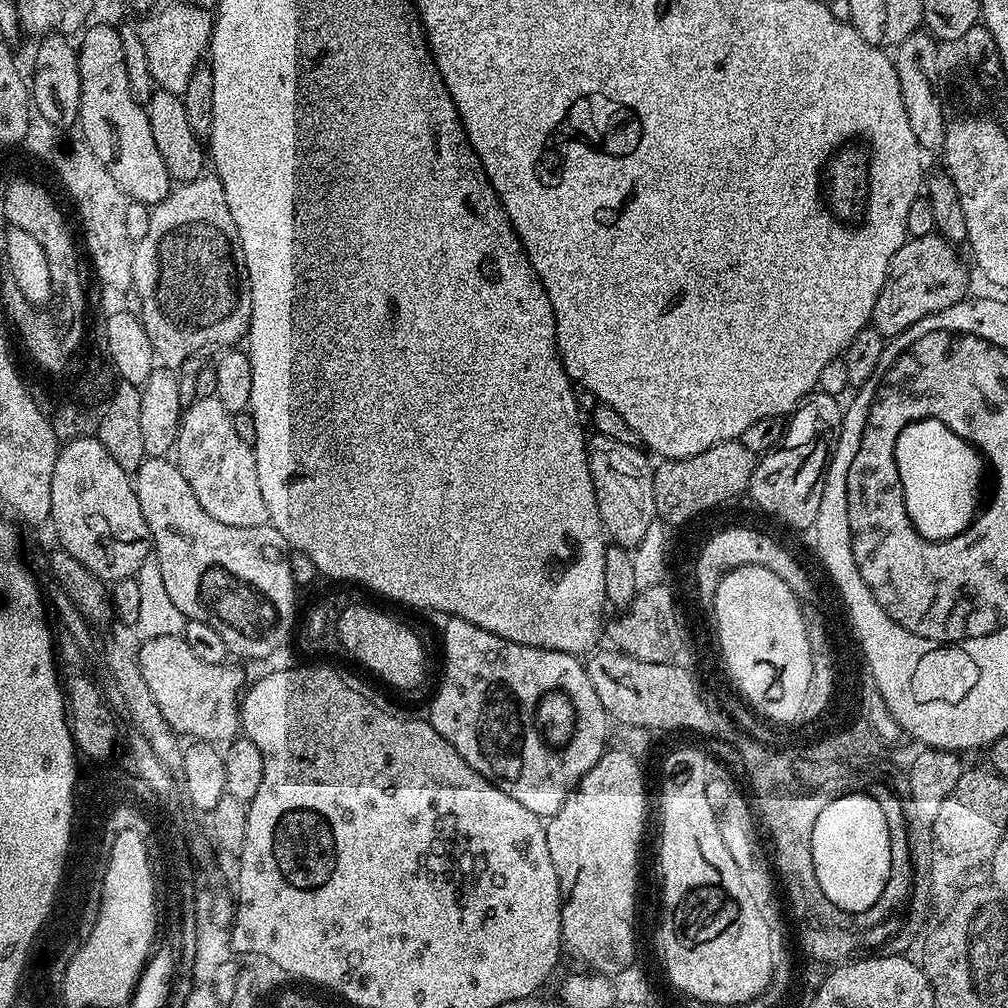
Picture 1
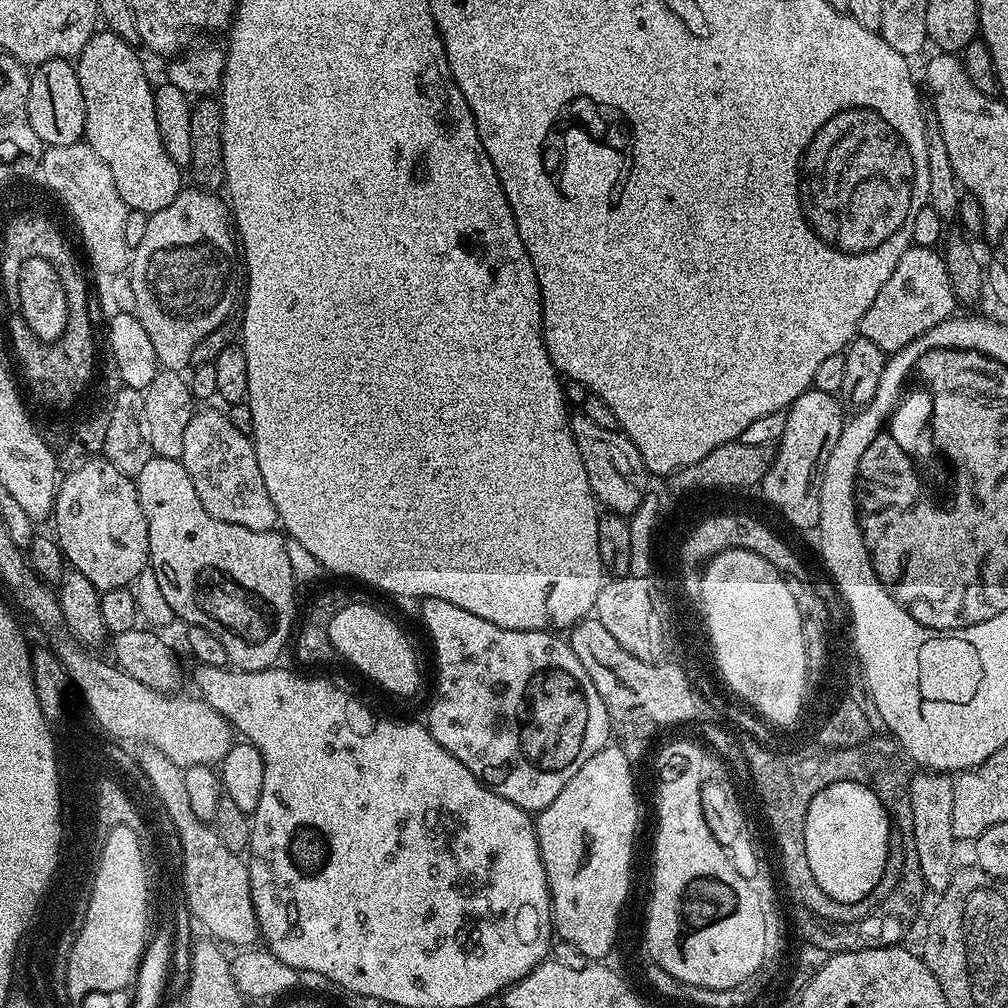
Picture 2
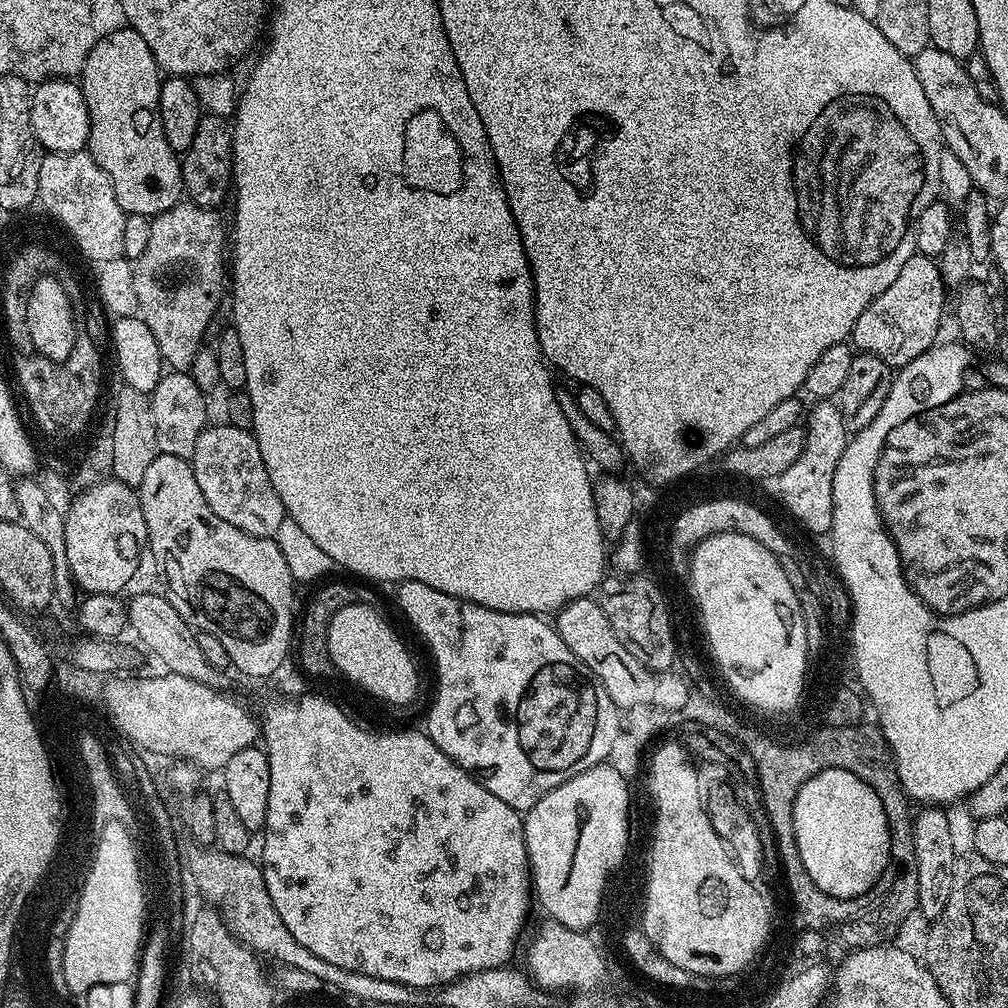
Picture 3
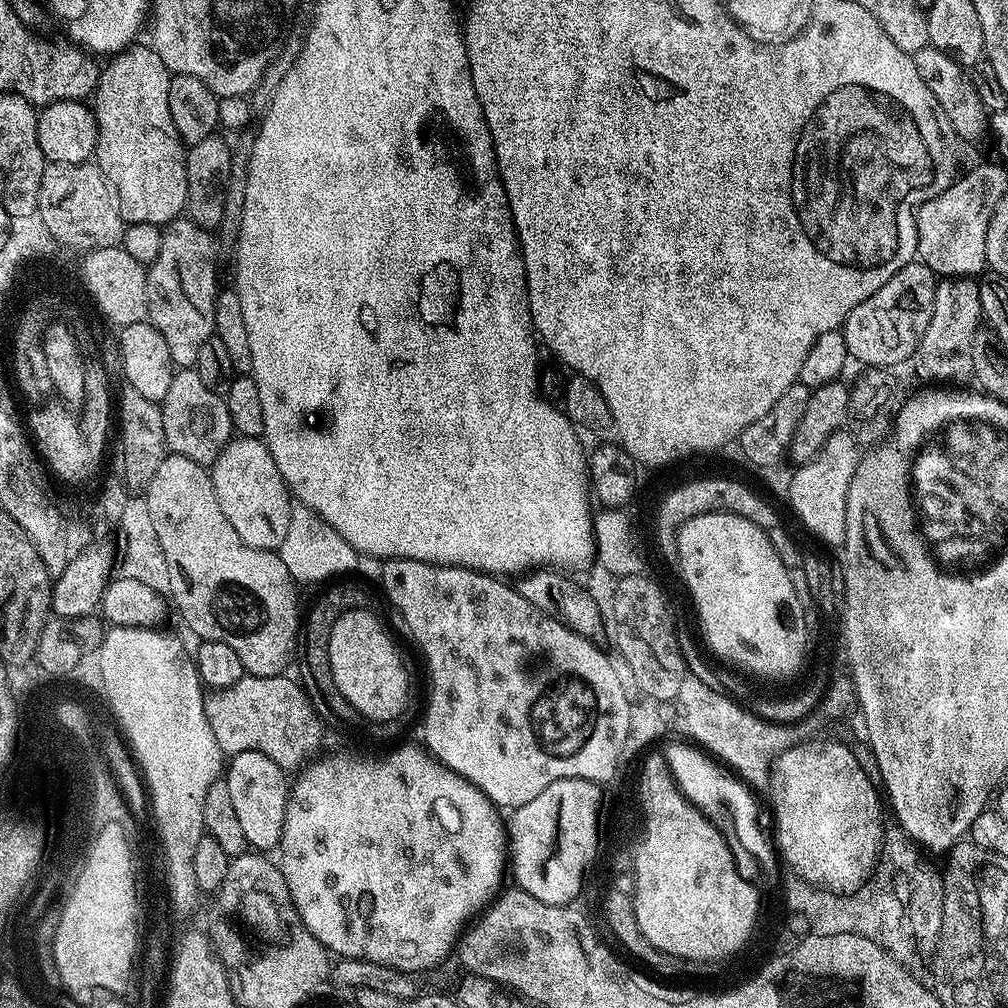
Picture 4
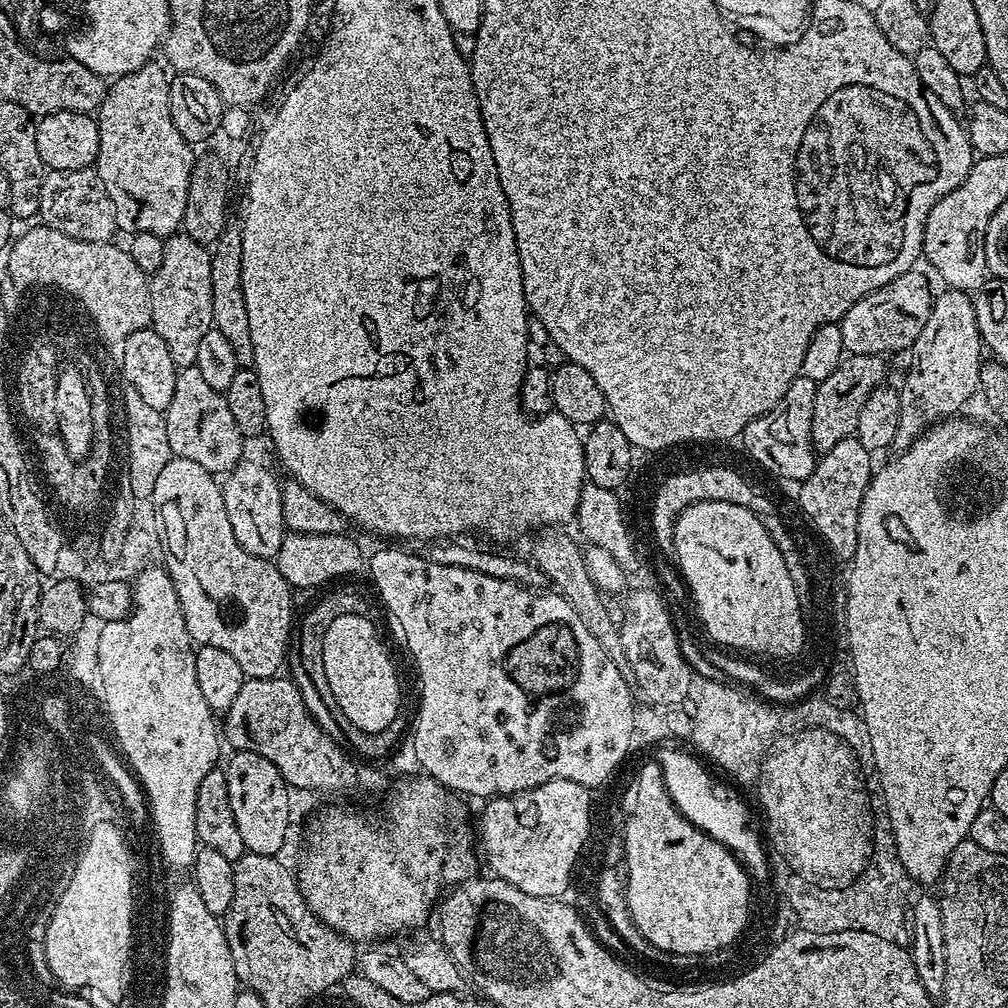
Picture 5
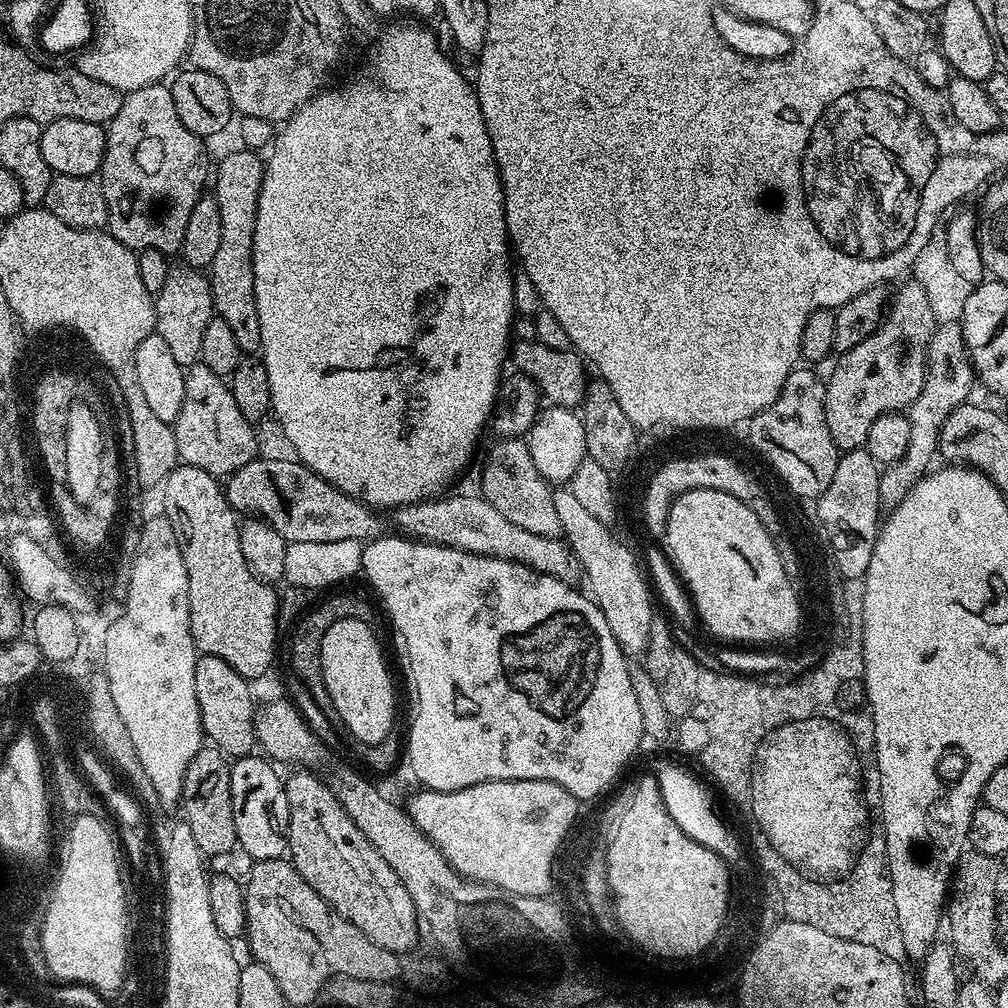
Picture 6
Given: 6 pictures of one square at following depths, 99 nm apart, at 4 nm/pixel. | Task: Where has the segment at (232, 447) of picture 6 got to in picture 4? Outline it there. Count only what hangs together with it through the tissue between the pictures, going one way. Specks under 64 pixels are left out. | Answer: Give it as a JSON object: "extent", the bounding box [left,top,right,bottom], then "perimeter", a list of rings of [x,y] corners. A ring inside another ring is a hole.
{"extent":[159,367,233,466],"perimeter":[[[195,367],[173,371],[170,390],[166,390],[159,405],[164,443],[169,453],[208,466],[224,444],[233,439],[232,423],[228,408],[224,404],[224,397],[214,394],[214,390],[209,390],[202,383]]]}

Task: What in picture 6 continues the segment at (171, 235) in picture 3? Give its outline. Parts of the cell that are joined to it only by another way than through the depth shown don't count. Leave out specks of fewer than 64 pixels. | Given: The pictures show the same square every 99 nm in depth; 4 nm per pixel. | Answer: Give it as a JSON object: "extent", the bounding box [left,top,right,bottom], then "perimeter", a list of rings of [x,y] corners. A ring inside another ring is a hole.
{"extent":[155,266,214,369],"perimeter":[[[187,266],[169,267],[166,282],[162,290],[155,293],[156,332],[166,341],[166,346],[178,362],[178,366],[187,369],[200,360],[202,334],[214,318],[212,307],[212,285],[203,271]]]}

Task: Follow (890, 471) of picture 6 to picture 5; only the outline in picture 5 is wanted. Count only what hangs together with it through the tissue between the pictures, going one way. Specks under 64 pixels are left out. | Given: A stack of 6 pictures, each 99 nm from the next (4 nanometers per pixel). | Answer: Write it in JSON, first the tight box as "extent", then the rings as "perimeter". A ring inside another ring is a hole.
{"extent":[894,289,984,450],"perimeter":[[[943,289],[943,293],[940,293],[933,299],[933,304],[930,312],[930,316],[926,320],[926,326],[923,327],[922,334],[915,339],[915,342],[912,344],[911,349],[909,351],[910,355],[910,366],[908,368],[908,372],[906,374],[906,378],[899,387],[899,422],[898,422],[898,433],[895,434],[895,442],[894,446],[897,449],[903,450],[908,448],[913,444],[917,438],[921,437],[924,433],[928,431],[929,428],[932,427],[933,424],[941,423],[942,421],[957,415],[957,412],[962,406],[966,405],[968,400],[979,391],[980,387],[980,374],[981,374],[981,366],[984,363],[984,343],[980,337],[980,331],[977,328],[977,314],[976,314],[976,306],[973,297],[967,293],[958,291],[956,289]]]}

